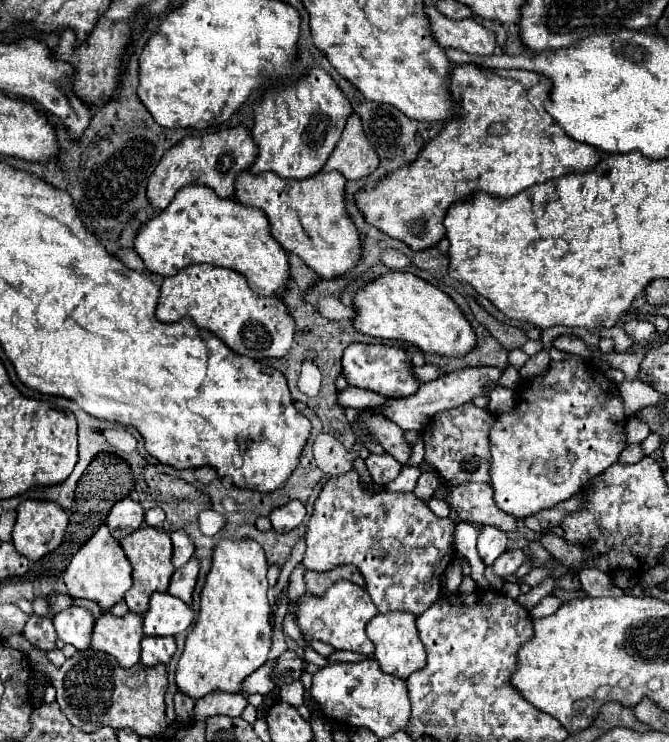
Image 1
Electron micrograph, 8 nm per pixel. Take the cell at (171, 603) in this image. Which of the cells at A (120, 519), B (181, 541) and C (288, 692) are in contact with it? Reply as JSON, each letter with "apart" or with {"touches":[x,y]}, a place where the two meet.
{"A":"apart","B":"apart","C":"apart"}

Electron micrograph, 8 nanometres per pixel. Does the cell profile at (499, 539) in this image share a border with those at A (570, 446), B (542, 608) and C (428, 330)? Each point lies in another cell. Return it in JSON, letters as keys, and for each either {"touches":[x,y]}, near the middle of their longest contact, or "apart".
{"A":"apart","B":"apart","C":"apart"}

